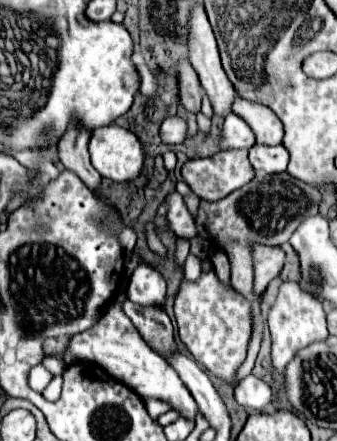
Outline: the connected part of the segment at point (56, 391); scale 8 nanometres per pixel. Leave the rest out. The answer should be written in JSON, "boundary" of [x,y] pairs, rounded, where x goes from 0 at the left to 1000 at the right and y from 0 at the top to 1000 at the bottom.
{"boundary":[[[160,853],[154,857],[154,866],[148,866],[148,875],[125,889],[125,898],[136,898],[142,907],[172,907],[178,902],[178,880],[184,880],[184,853]]]}

